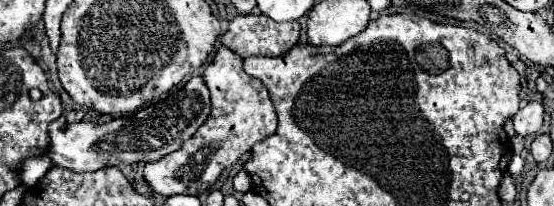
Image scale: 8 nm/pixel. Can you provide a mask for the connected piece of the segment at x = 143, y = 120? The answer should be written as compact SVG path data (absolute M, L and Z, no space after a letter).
M191 77L183 89L173 91L163 101L133 115L117 117L111 123L67 123L65 117L55 119L49 125L51 141L47 155L55 165L77 173L115 167L119 163L151 163L177 151L203 125L209 109L209 89L203 77Z

